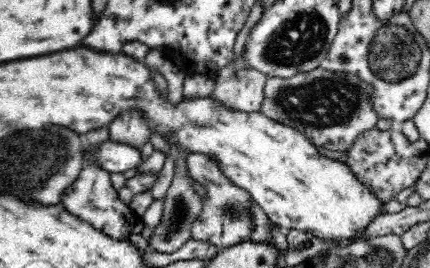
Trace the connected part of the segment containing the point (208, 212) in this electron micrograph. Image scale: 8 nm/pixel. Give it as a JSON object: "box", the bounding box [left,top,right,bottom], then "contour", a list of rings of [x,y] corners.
{"box":[185,153,254,248],"contour":[[[189,153],[185,160],[191,179],[205,186],[205,191],[207,191],[207,196],[201,196],[203,210],[201,210],[199,218],[193,222],[193,226],[191,226],[191,238],[221,248],[249,241],[252,231],[252,214],[250,214],[249,207],[254,201],[250,194],[228,180],[218,169],[217,162],[206,154]]]}

